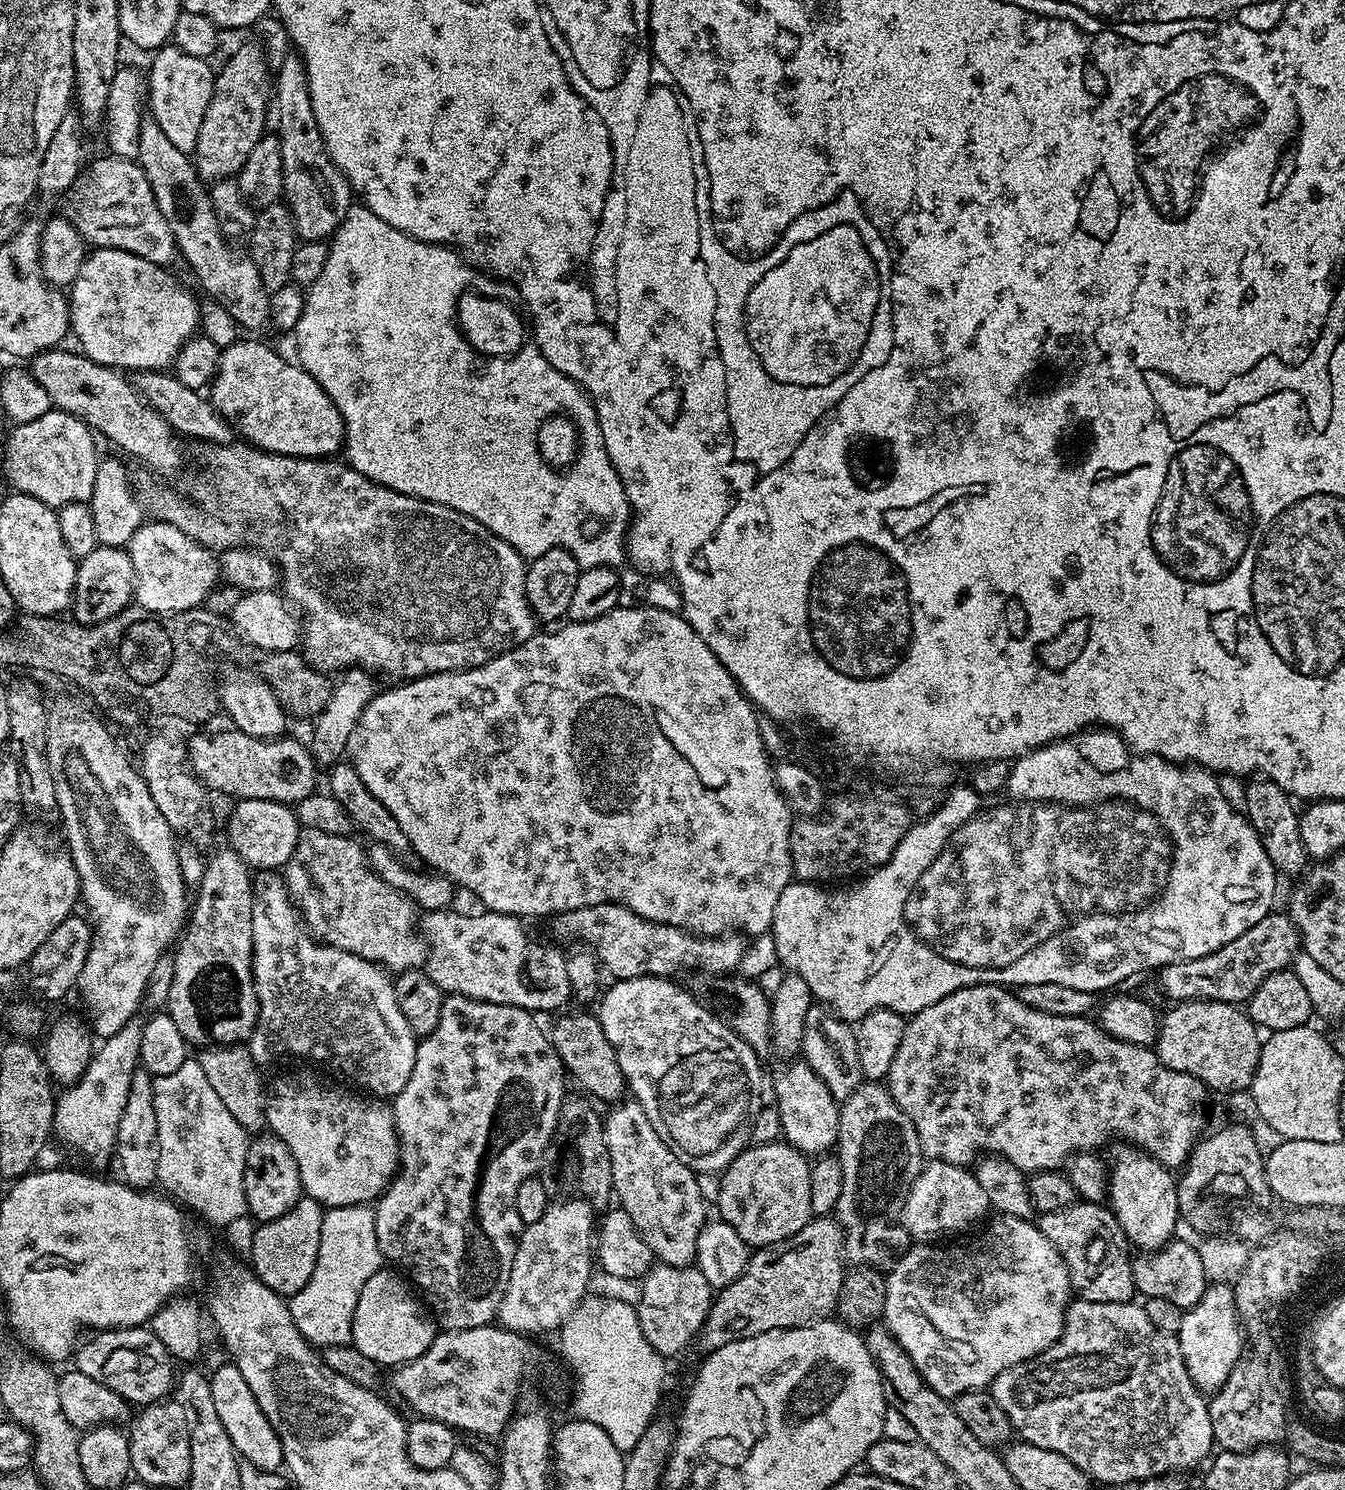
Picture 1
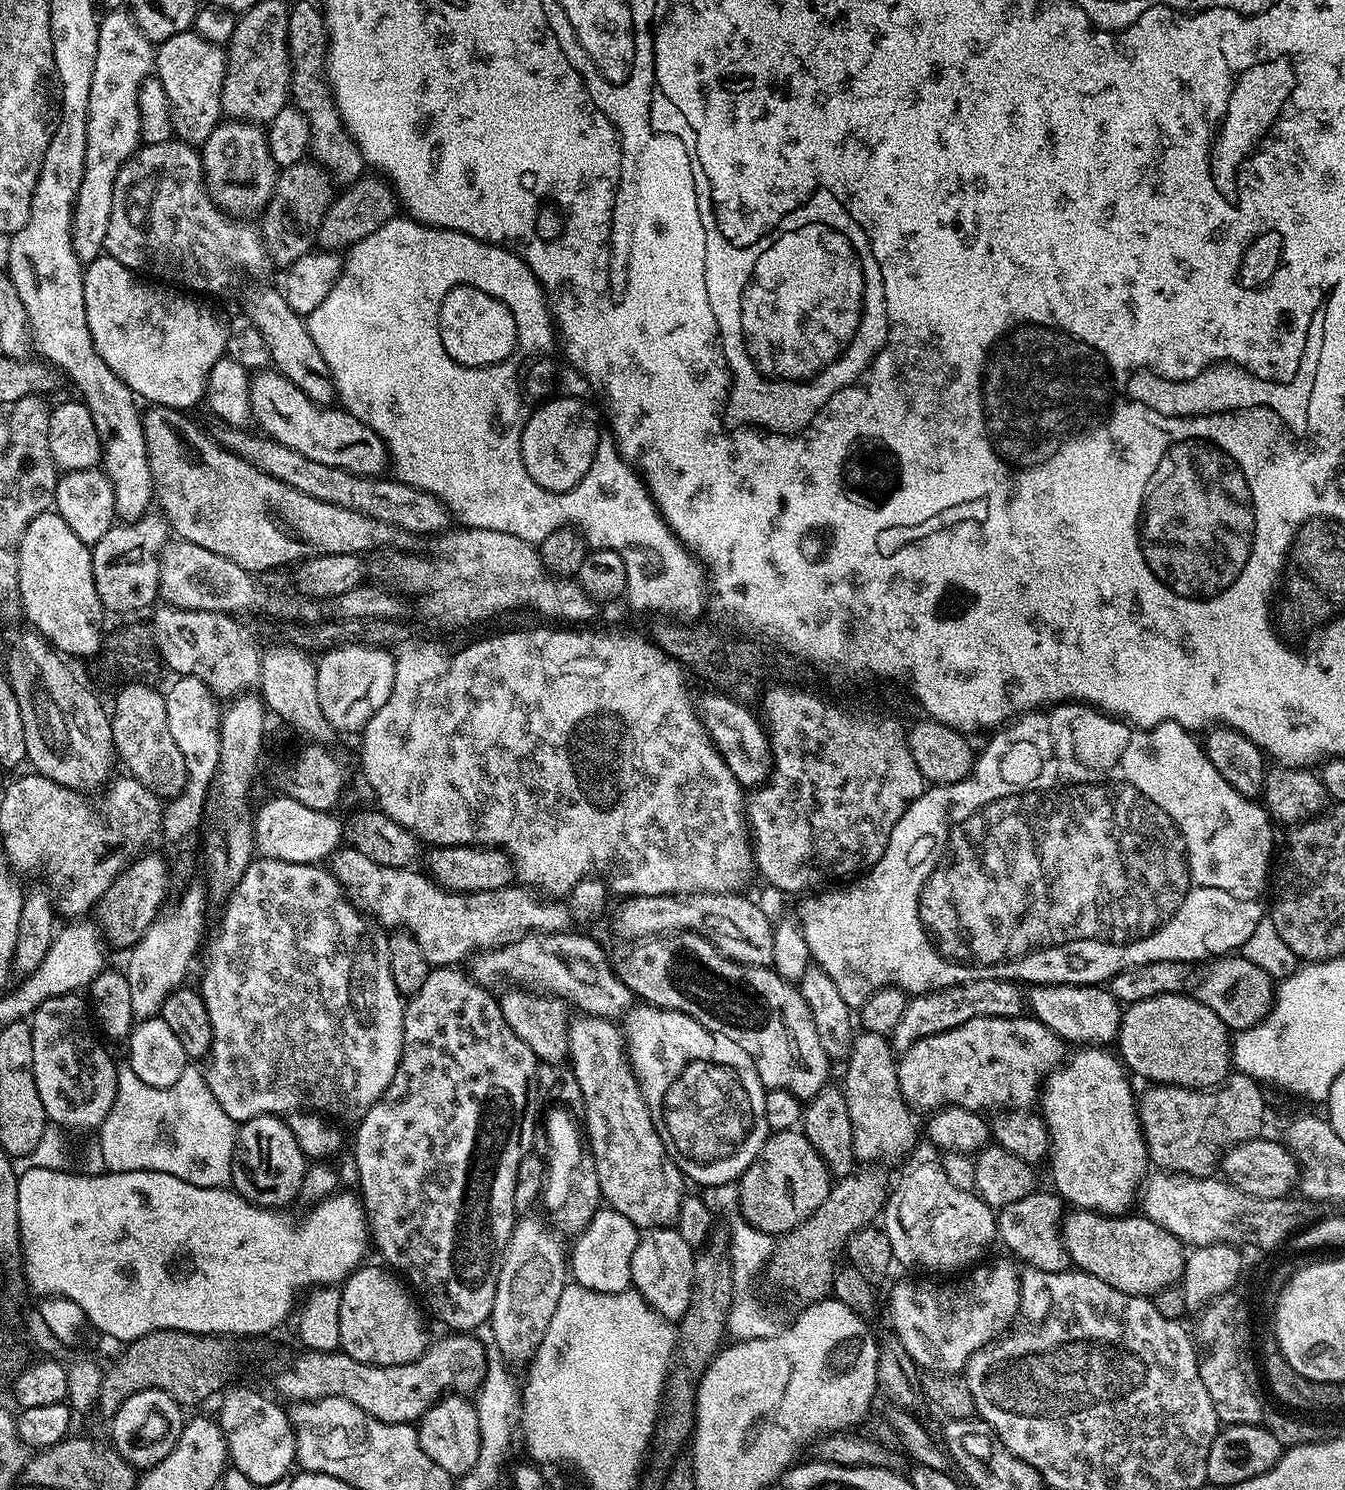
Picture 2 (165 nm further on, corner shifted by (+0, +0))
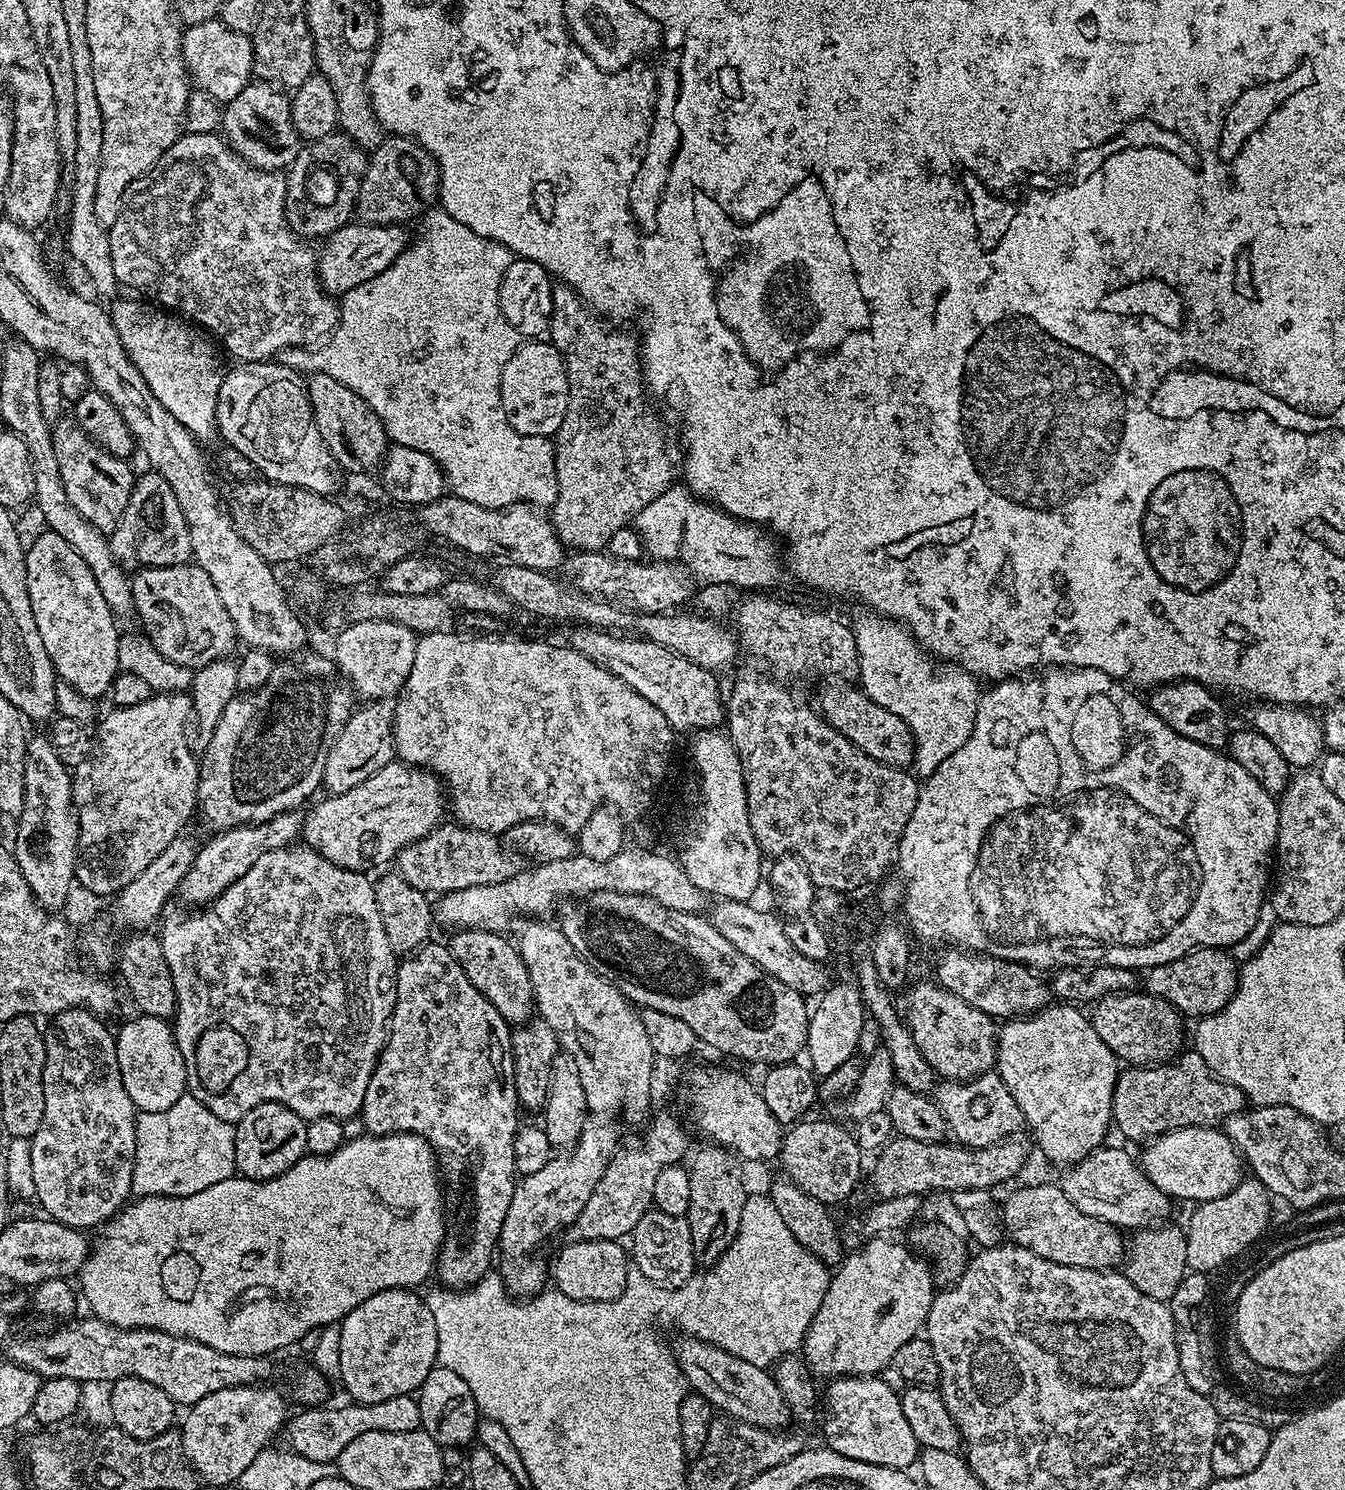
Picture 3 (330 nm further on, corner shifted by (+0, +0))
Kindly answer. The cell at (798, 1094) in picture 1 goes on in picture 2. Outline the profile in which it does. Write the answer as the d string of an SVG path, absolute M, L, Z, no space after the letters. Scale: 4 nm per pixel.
M673 932L624 943L628 944L616 944L610 948L610 959L614 974L632 991L633 997L654 1008L685 1012L710 1031L721 1032L726 1034L726 1038L738 1042L738 1046L750 1054L765 1089L790 1090L801 1102L809 1102L829 1083L830 1061L818 1038L810 1006L802 998L799 987L793 981L781 978L775 968L740 964L729 956L723 956L705 936L699 936L697 932Z

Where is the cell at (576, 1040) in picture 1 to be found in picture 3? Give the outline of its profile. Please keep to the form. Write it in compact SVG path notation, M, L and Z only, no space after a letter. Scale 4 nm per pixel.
M461 928L451 933L450 947L454 958L462 966L466 978L502 1014L509 1025L521 1026L533 1019L536 1012L536 994L530 980L530 970L522 962L520 949L507 940L507 935L488 932L485 928Z

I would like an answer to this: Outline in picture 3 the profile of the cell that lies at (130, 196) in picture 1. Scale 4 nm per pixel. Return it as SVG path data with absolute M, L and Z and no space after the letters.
M188 132L162 154L162 158L148 171L145 176L139 176L122 198L122 210L118 214L118 222L107 229L110 242L110 259L114 266L118 285L133 288L133 293L155 302L165 310L171 310L189 321L195 322L201 329L213 332L215 339L233 356L236 362L251 362L254 360L271 361L283 348L312 346L323 341L336 328L340 321L340 305L329 293L325 292L316 275L317 253L307 239L301 238L291 224L288 223L286 205L288 203L288 181L284 172L263 172L251 168L242 157L228 145L223 135L216 132L194 134Z

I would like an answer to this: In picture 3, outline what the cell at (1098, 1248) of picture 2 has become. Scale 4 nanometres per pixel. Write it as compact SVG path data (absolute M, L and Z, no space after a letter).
M1059 1183L1028 1184L1002 1200L1002 1219L1007 1239L1022 1246L1038 1258L1058 1262L1062 1266L1116 1270L1126 1255L1126 1236L1121 1229L1090 1218L1066 1198Z

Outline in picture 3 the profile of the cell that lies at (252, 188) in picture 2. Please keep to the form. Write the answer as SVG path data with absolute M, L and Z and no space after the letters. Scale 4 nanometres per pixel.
M250 82L238 98L223 105L222 135L251 168L263 172L291 168L302 147L298 130L294 130L291 99L277 85L267 82Z

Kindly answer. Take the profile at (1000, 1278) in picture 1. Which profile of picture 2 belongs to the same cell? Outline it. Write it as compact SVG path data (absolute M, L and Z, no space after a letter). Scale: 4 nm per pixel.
M1000 1264L997 1268L984 1268L985 1266L976 1266L967 1273L964 1284L935 1284L932 1280L900 1280L892 1288L892 1324L894 1335L902 1342L902 1346L910 1354L910 1358L921 1369L927 1370L932 1374L960 1374L968 1367L968 1359L980 1348L996 1340L999 1330L1003 1324L1011 1325L1017 1319L1020 1310L1020 1283L1021 1273L1012 1264Z

